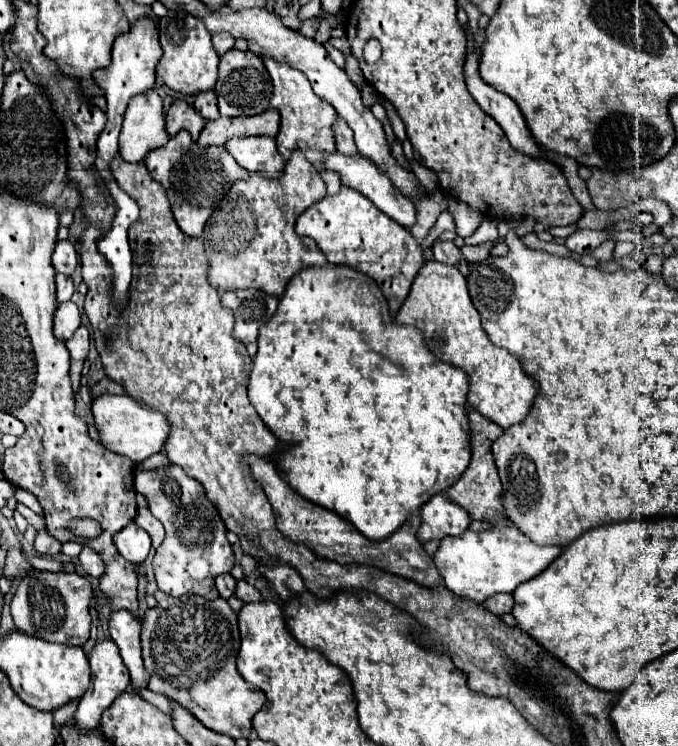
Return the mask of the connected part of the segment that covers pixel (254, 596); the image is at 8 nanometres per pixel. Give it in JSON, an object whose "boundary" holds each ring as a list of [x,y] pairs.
{"boundary":[[[245,579],[237,581],[235,597],[239,597],[243,603],[255,603],[255,601],[261,601],[261,593],[259,593],[251,583],[247,583]]]}

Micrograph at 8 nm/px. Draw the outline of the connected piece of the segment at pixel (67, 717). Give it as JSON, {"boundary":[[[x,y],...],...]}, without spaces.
{"boundary":[[[69,701],[67,705],[59,707],[53,711],[53,717],[55,717],[55,725],[65,725],[65,723],[71,723],[73,721],[73,713],[77,711],[77,703],[75,701]]]}

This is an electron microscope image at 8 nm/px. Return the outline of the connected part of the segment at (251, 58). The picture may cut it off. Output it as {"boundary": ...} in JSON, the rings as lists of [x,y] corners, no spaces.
{"boundary":[[[229,49],[219,63],[219,81],[215,85],[215,95],[219,99],[219,111],[225,117],[235,117],[235,115],[257,115],[263,113],[269,107],[271,99],[271,79],[267,75],[267,69],[261,61],[259,55],[251,51],[239,51],[239,49]]]}

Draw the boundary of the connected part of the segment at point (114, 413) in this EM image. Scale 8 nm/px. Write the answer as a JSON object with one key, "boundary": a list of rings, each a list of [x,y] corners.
{"boundary":[[[101,395],[93,401],[91,411],[101,433],[101,445],[113,453],[129,457],[135,463],[143,463],[153,453],[161,451],[171,433],[171,427],[163,413],[141,401],[135,401],[129,395]]]}

